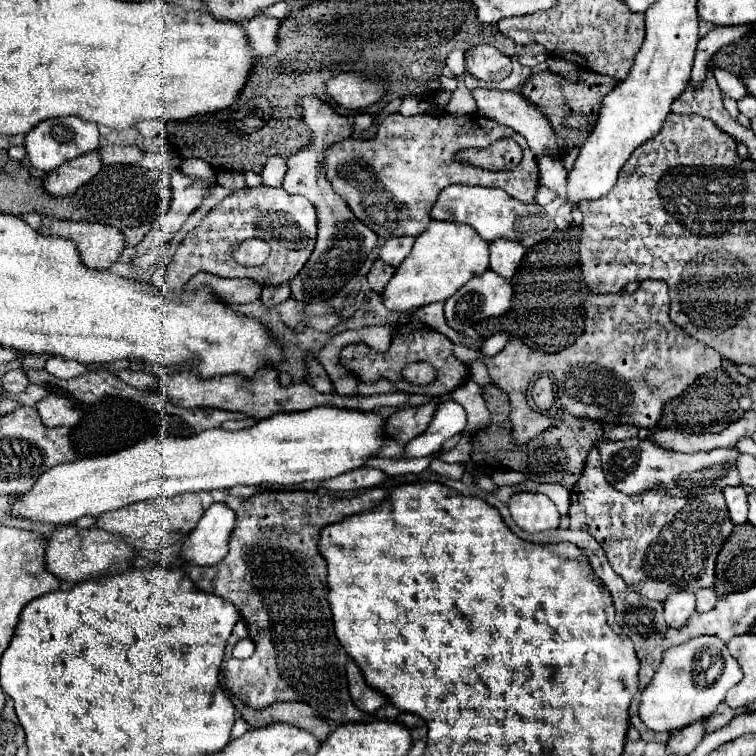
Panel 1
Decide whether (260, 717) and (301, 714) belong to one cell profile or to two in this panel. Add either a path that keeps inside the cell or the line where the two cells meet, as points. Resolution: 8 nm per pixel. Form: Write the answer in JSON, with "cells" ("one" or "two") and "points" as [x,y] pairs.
{"cells":"one","points":[[266,713]]}

